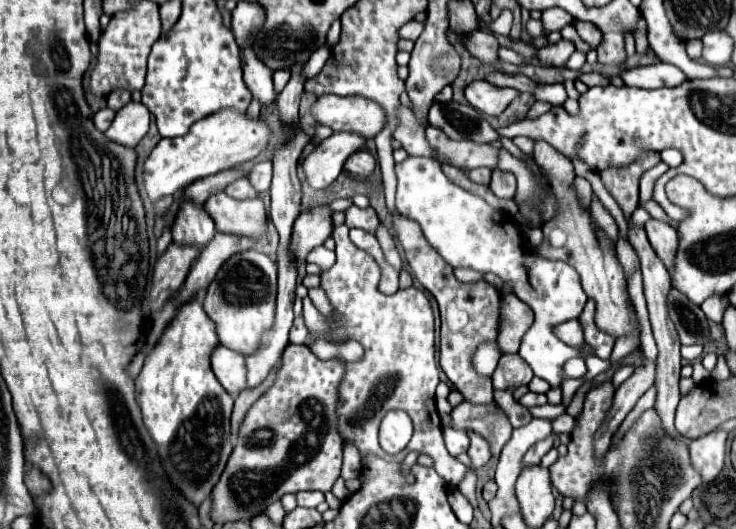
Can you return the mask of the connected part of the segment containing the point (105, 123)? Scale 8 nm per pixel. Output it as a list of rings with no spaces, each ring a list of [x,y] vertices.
[[[101,108],[101,110],[93,116],[93,124],[95,124],[95,128],[97,128],[99,132],[105,132],[105,130],[109,128],[113,116],[115,116],[115,112],[109,112],[109,108]]]

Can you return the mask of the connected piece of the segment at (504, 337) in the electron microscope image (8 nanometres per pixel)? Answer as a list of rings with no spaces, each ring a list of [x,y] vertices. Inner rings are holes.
[[[513,294],[501,296],[497,344],[503,354],[517,354],[523,334],[533,326],[533,310]]]

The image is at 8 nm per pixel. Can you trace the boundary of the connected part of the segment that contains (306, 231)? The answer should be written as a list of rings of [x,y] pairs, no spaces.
[[[319,206],[299,214],[289,242],[289,252],[293,254],[293,260],[297,264],[305,262],[307,254],[313,248],[321,246],[331,236],[331,232],[333,232],[333,224],[331,224],[331,212],[327,206]]]

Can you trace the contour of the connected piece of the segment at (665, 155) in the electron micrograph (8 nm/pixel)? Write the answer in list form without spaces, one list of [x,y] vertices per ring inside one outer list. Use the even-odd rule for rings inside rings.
[[[675,148],[663,150],[663,152],[661,152],[661,160],[663,160],[665,164],[669,164],[671,168],[675,168],[675,166],[679,166],[679,164],[683,162],[683,154],[681,154],[679,150],[675,150]]]

